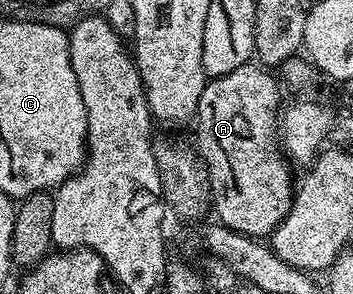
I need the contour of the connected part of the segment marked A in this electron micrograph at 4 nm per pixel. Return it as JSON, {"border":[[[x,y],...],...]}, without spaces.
{"border":[[[248,63],[237,67],[237,71],[229,71],[220,77],[210,78],[204,84],[201,91],[201,99],[199,100],[199,111],[194,118],[195,133],[199,136],[199,145],[197,141],[197,149],[204,161],[207,162],[207,174],[211,180],[211,196],[213,198],[213,213],[216,213],[218,224],[225,225],[235,232],[242,233],[244,236],[254,239],[267,239],[274,233],[276,227],[285,219],[287,212],[291,210],[291,198],[293,196],[293,181],[291,185],[291,169],[288,158],[285,156],[281,148],[281,104],[279,105],[279,89],[280,82],[277,80],[276,74],[268,71],[262,64]]]}

